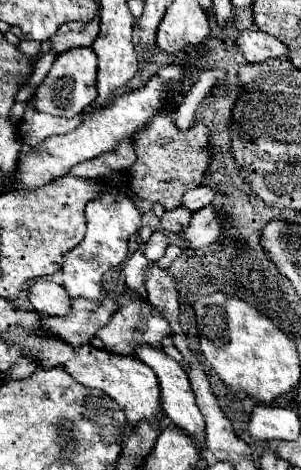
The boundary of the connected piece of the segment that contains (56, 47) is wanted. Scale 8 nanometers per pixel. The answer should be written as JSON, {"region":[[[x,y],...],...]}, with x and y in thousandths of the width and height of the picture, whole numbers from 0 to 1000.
{"region":[[[332,40],[299,49],[213,49],[166,83],[166,100],[186,117],[206,117],[246,100],[299,100],[332,66]]]}

